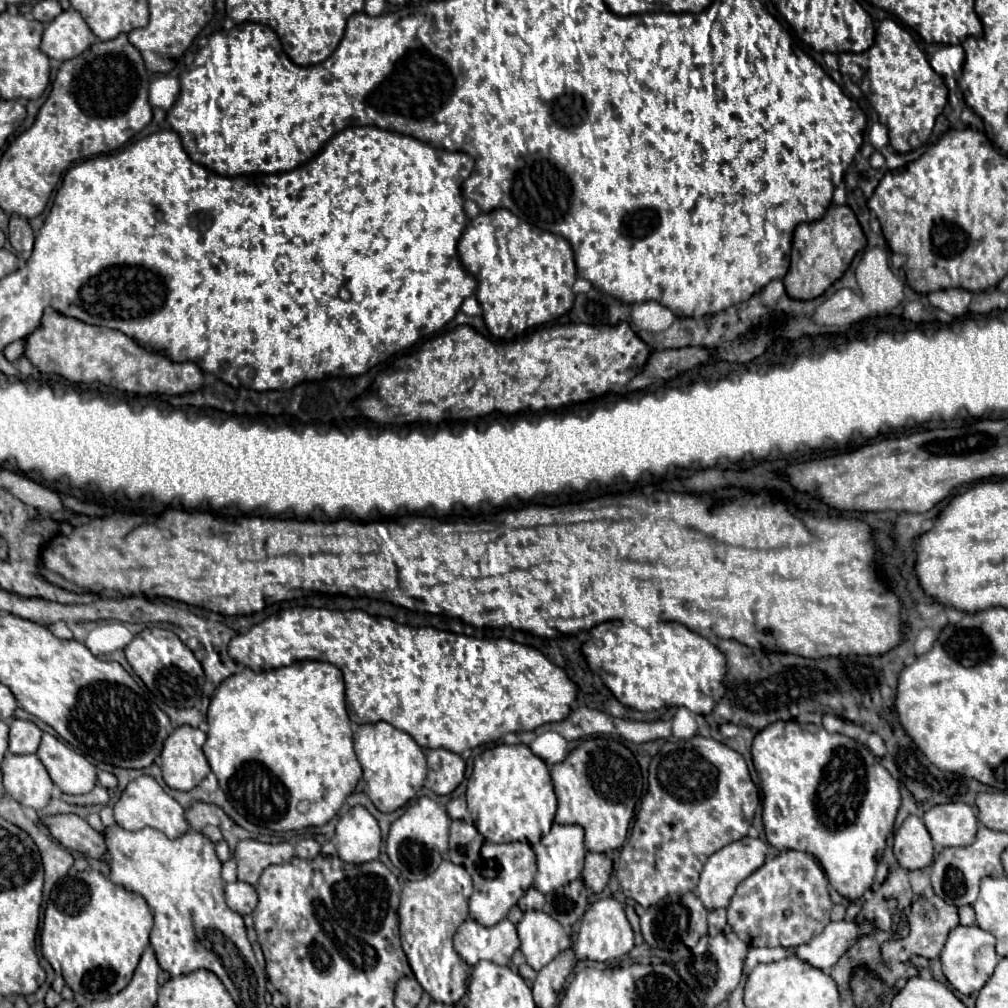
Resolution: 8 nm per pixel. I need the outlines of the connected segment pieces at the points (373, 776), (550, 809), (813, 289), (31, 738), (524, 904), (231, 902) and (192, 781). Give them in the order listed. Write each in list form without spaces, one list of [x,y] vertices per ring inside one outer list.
[[[375,722],[359,726],[355,730],[353,743],[357,760],[363,768],[365,794],[377,810],[395,812],[423,788],[427,778],[427,760],[419,744],[409,734],[397,730],[389,722]]]
[[[525,744],[487,748],[475,758],[473,774],[467,780],[467,806],[487,842],[527,842],[533,846],[549,833],[557,810],[549,766],[535,758]]]
[[[833,204],[817,222],[799,224],[795,228],[791,250],[791,268],[783,278],[785,290],[795,300],[813,300],[821,296],[835,280],[843,276],[851,260],[865,248],[863,230],[849,206]]]
[[[13,718],[9,724],[9,752],[13,754],[35,754],[41,742],[41,730],[29,722]]]
[[[529,888],[527,894],[519,900],[519,908],[521,908],[521,912],[527,912],[527,910],[541,910],[541,908],[543,908],[543,902],[545,902],[545,896],[539,894],[539,890]]]
[[[237,880],[225,886],[225,900],[231,910],[245,916],[245,914],[251,914],[257,906],[257,892],[251,884]]]
[[[181,726],[167,738],[161,754],[163,780],[173,790],[193,790],[211,772],[203,754],[207,734],[199,728]]]

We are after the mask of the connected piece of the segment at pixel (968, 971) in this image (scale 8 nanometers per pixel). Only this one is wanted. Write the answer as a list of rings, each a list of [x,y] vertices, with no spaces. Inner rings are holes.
[[[957,926],[949,932],[949,938],[945,942],[945,948],[941,952],[941,964],[943,974],[947,976],[949,984],[959,994],[973,994],[983,988],[983,984],[989,980],[997,966],[997,954],[995,954],[995,936],[975,926]]]

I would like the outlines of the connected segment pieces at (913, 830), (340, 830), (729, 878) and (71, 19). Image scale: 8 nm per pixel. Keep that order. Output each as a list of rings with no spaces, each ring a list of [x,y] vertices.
[[[909,816],[895,832],[895,858],[905,870],[919,870],[929,866],[929,852],[933,862],[933,840],[919,816]]]
[[[353,806],[339,818],[335,838],[343,862],[363,864],[377,860],[379,856],[381,830],[377,820],[363,806]]]
[[[741,838],[737,842],[727,844],[725,848],[721,848],[719,852],[715,852],[703,866],[701,870],[701,880],[697,884],[697,898],[703,902],[703,906],[707,910],[715,910],[715,908],[727,908],[731,902],[731,896],[735,894],[735,888],[741,880],[745,880],[747,876],[751,876],[759,866],[763,866],[765,862],[765,854],[767,854],[767,844],[759,838]]]
[[[73,8],[63,10],[43,32],[41,50],[59,62],[71,60],[95,42],[95,34]]]

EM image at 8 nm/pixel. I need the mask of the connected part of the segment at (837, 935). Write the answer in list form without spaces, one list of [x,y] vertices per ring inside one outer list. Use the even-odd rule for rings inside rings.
[[[869,920],[857,924],[857,922],[829,922],[825,930],[817,936],[813,936],[807,944],[801,944],[795,948],[795,956],[813,968],[819,968],[823,972],[831,970],[835,962],[841,958],[843,950],[855,942],[855,934],[867,934],[873,926]]]

